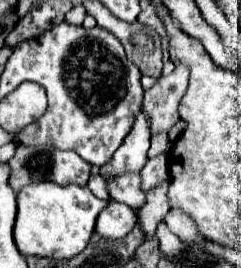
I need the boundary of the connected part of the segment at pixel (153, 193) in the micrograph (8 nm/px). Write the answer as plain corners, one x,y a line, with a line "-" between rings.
169,177
161,185
153,187
147,193
147,205
139,213
139,219
141,219
139,227
141,227
143,235
145,235
145,239
155,235
157,221
161,221
167,215
167,211
171,209
169,199
167,199
167,187
169,187

